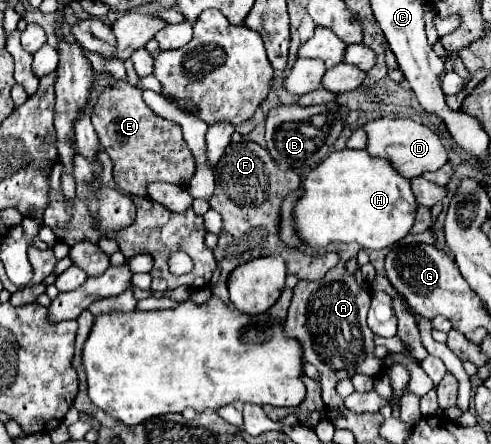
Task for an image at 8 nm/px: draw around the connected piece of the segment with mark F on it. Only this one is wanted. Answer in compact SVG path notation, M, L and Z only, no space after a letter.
M230 143L226 153L214 167L216 191L210 197L210 207L222 215L222 231L218 235L218 245L214 247L214 257L220 265L218 287L224 289L224 279L238 265L266 255L282 255L288 273L298 275L298 279L320 281L332 267L340 263L336 251L324 255L306 255L298 249L290 249L280 239L280 205L288 193L300 187L300 177L292 169L278 169L270 153L256 143Z

